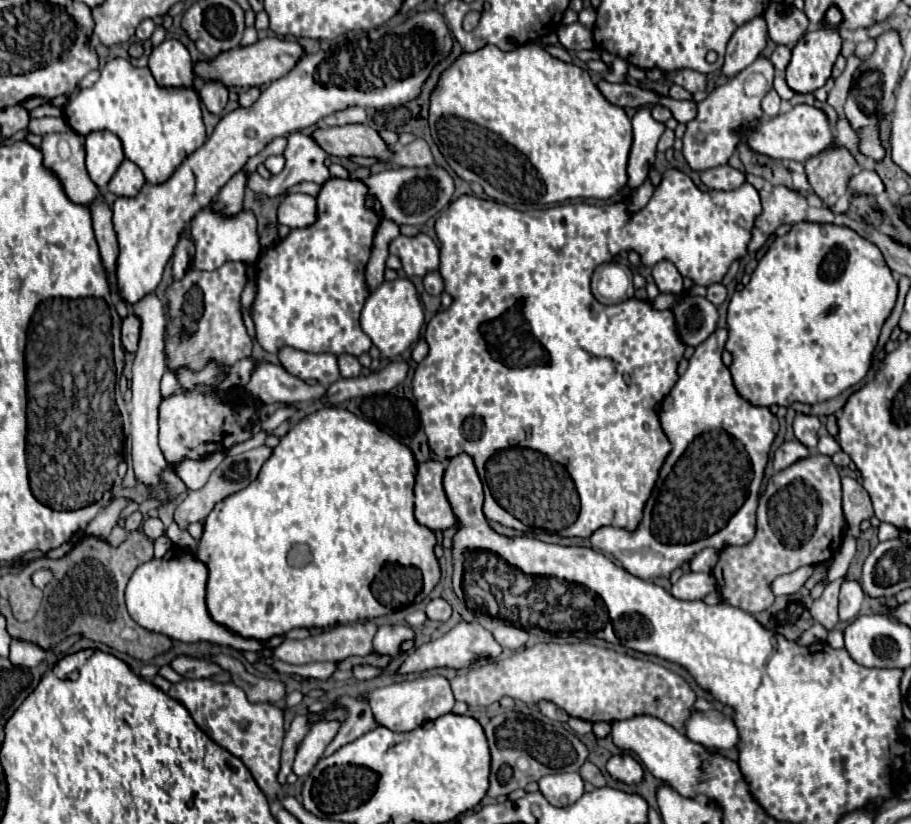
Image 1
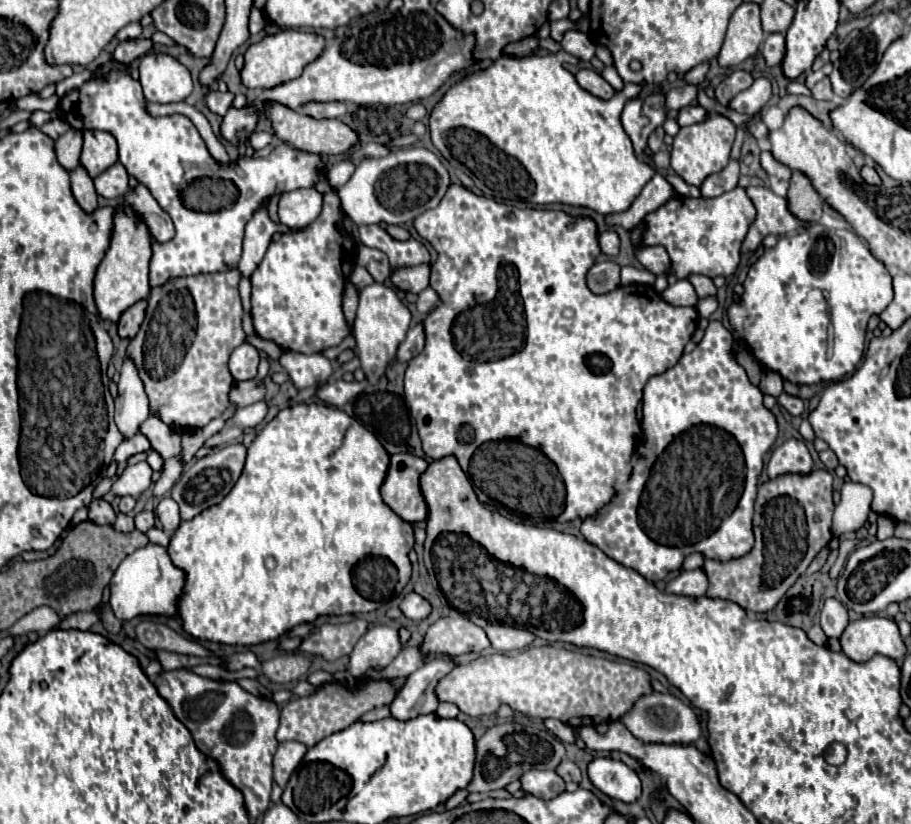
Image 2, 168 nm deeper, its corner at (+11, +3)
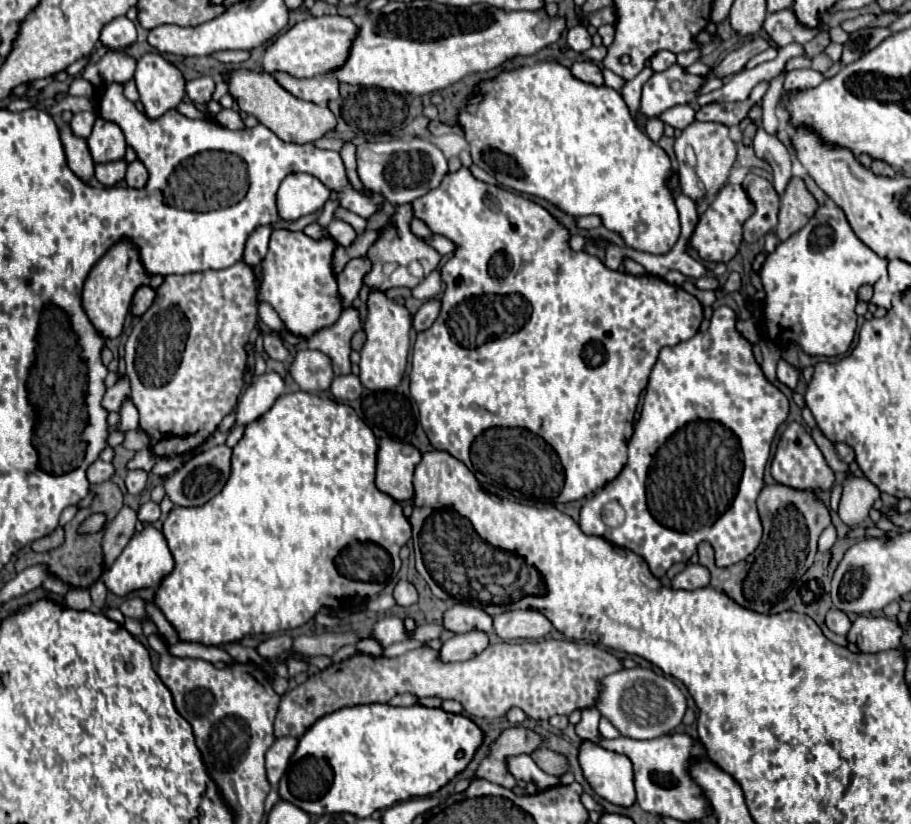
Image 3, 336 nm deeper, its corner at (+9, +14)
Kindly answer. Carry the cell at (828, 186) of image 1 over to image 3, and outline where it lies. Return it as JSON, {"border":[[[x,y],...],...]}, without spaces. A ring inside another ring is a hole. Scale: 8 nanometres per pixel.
{"border":[[[791,178],[785,194],[781,196],[781,212],[779,212],[779,224],[777,224],[777,238],[785,240],[793,232],[801,230],[805,222],[817,212],[819,202],[815,196],[807,190],[805,182],[801,178]]]}

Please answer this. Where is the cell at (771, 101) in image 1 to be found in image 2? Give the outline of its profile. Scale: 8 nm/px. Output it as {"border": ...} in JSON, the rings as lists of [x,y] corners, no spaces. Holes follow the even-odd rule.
{"border":[[[759,77],[753,81],[753,85],[749,89],[739,91],[729,101],[729,109],[735,109],[735,111],[745,113],[745,115],[753,115],[767,105],[767,101],[771,99],[771,93],[773,93],[771,81],[767,77]]]}

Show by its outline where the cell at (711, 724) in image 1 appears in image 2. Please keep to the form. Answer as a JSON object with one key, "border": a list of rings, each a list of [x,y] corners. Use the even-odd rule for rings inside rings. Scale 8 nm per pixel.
{"border":[[[651,691],[647,695],[639,697],[639,701],[635,701],[635,705],[623,717],[619,717],[619,721],[625,725],[625,729],[633,737],[641,739],[643,743],[677,743],[677,745],[683,745],[683,743],[693,743],[701,737],[701,727],[699,727],[699,721],[695,717],[693,709],[671,693]]]}

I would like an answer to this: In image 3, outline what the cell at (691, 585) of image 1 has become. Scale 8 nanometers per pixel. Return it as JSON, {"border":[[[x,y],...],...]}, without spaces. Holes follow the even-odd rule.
{"border":[[[689,564],[683,572],[679,572],[671,580],[671,586],[681,588],[681,590],[695,590],[707,584],[709,584],[709,570],[705,570],[705,566],[701,564]]]}

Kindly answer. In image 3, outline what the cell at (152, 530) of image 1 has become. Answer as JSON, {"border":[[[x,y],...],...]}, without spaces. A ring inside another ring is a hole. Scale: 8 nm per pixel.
{"border":[[[145,502],[141,508],[139,508],[139,520],[143,524],[153,524],[155,520],[159,520],[161,516],[161,510],[155,502]]]}

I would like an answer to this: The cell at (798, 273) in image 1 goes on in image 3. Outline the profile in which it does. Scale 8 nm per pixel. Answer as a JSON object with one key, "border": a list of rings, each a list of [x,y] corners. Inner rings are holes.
{"border":[[[821,206],[797,234],[789,236],[785,242],[779,242],[777,248],[771,254],[767,254],[759,270],[759,278],[765,290],[761,322],[763,338],[779,344],[781,348],[795,344],[807,356],[835,358],[851,350],[857,332],[857,290],[865,284],[873,286],[881,278],[887,278],[887,260],[879,258],[869,246],[865,246],[855,236],[841,208]]]}

